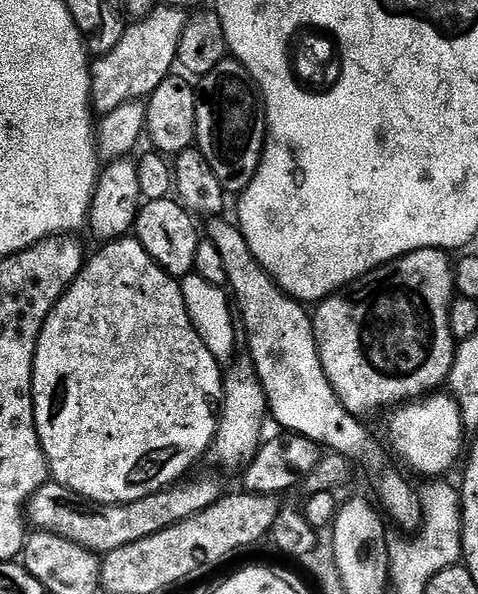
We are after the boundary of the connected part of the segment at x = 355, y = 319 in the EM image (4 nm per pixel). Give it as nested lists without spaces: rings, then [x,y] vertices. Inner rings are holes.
[[[419,249],[413,253],[402,255],[398,259],[388,262],[387,265],[379,265],[376,269],[371,269],[365,277],[360,277],[357,281],[351,281],[337,293],[332,293],[325,297],[323,301],[315,306],[314,316],[312,317],[312,330],[316,336],[316,346],[320,352],[320,362],[322,371],[326,371],[326,379],[330,387],[334,389],[345,411],[351,413],[357,419],[364,419],[367,413],[376,413],[379,409],[384,409],[387,405],[399,407],[405,403],[419,401],[421,397],[429,396],[441,388],[440,385],[449,380],[452,376],[452,364],[456,358],[456,346],[458,344],[452,336],[450,327],[450,311],[452,303],[457,296],[456,271],[454,261],[445,250],[442,249]]]

